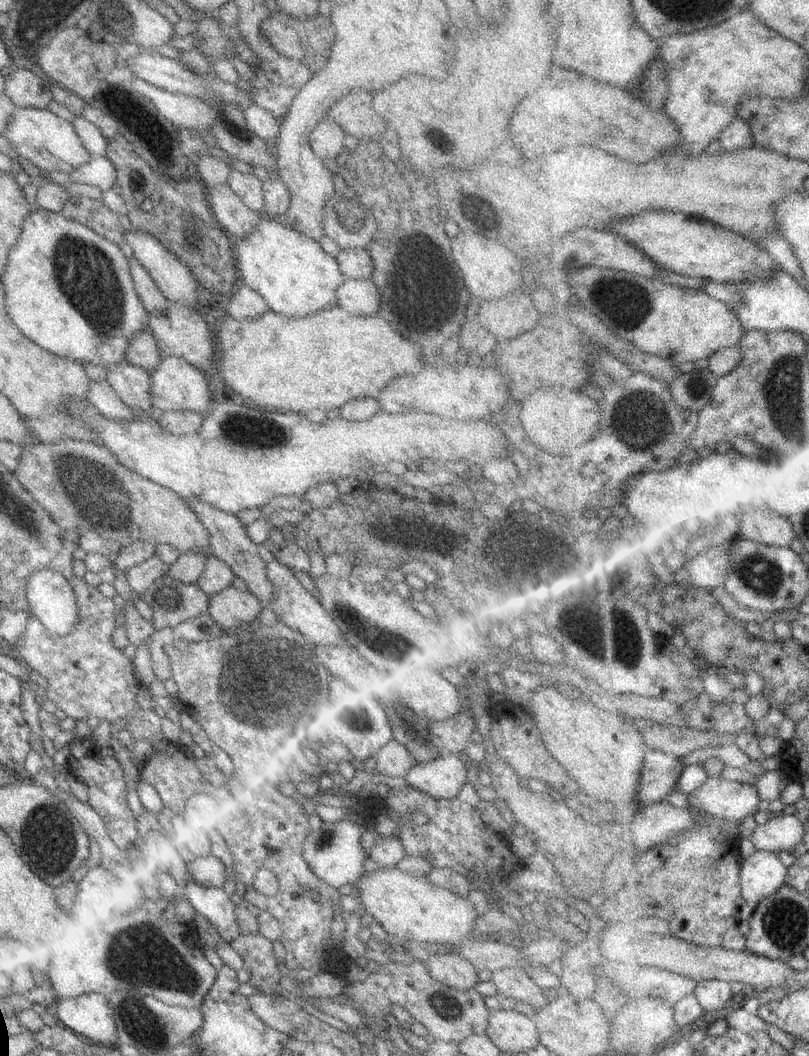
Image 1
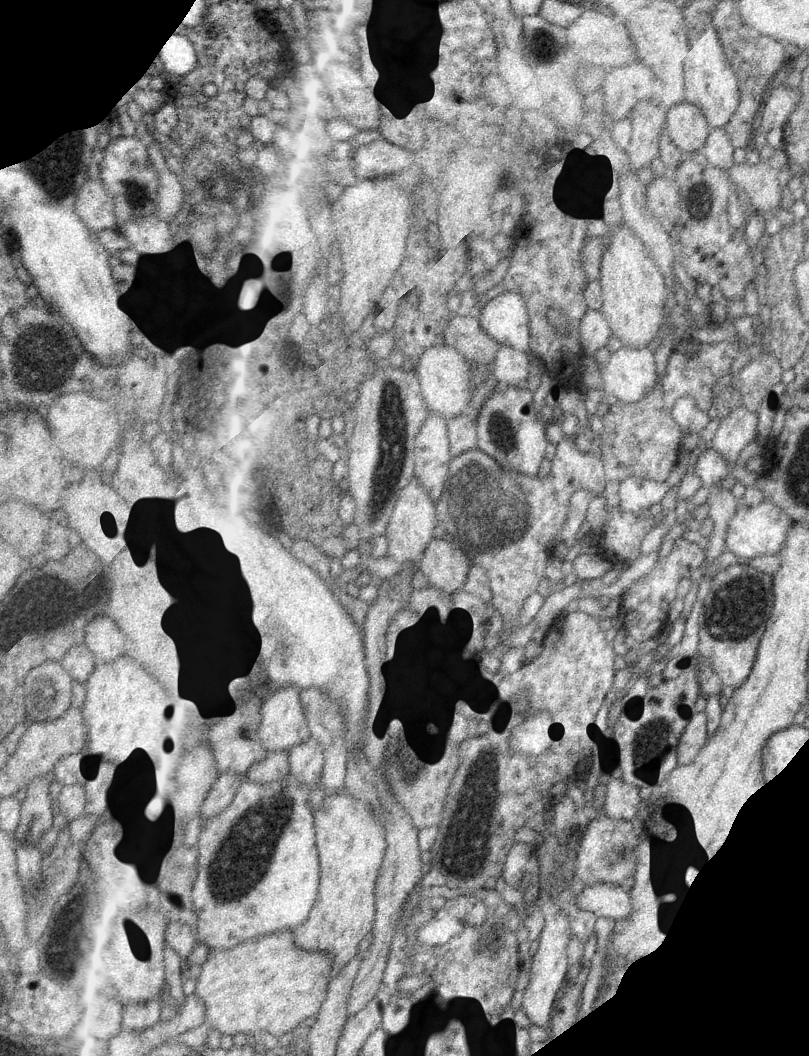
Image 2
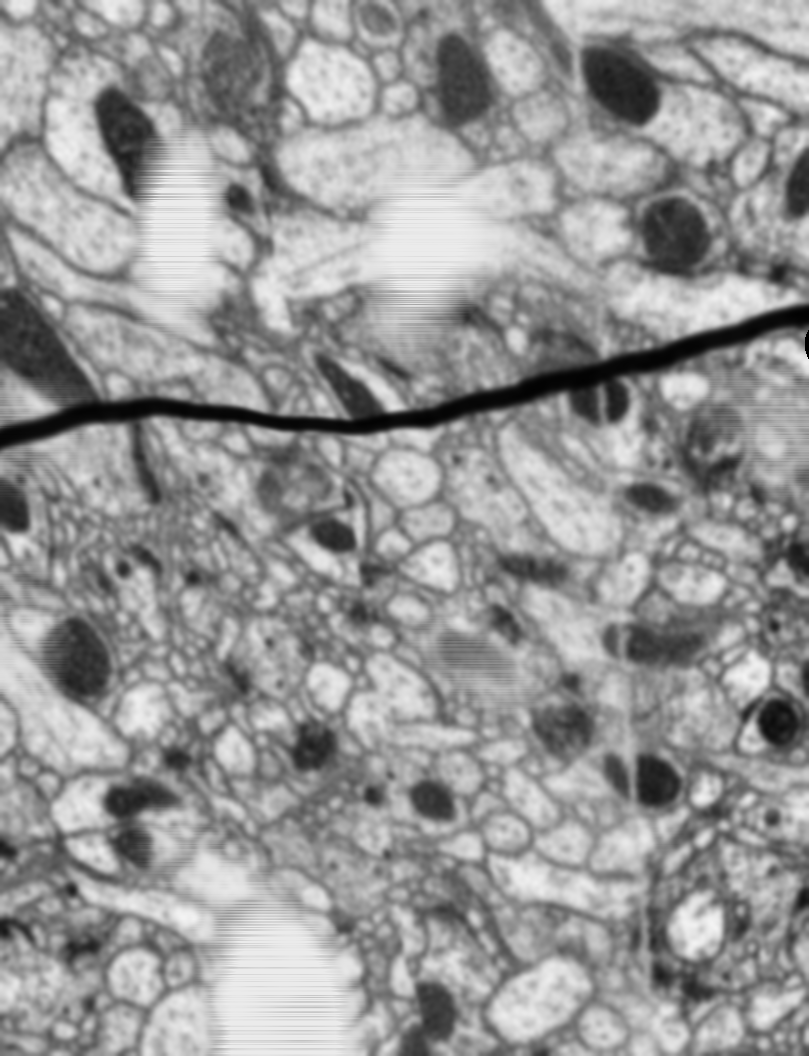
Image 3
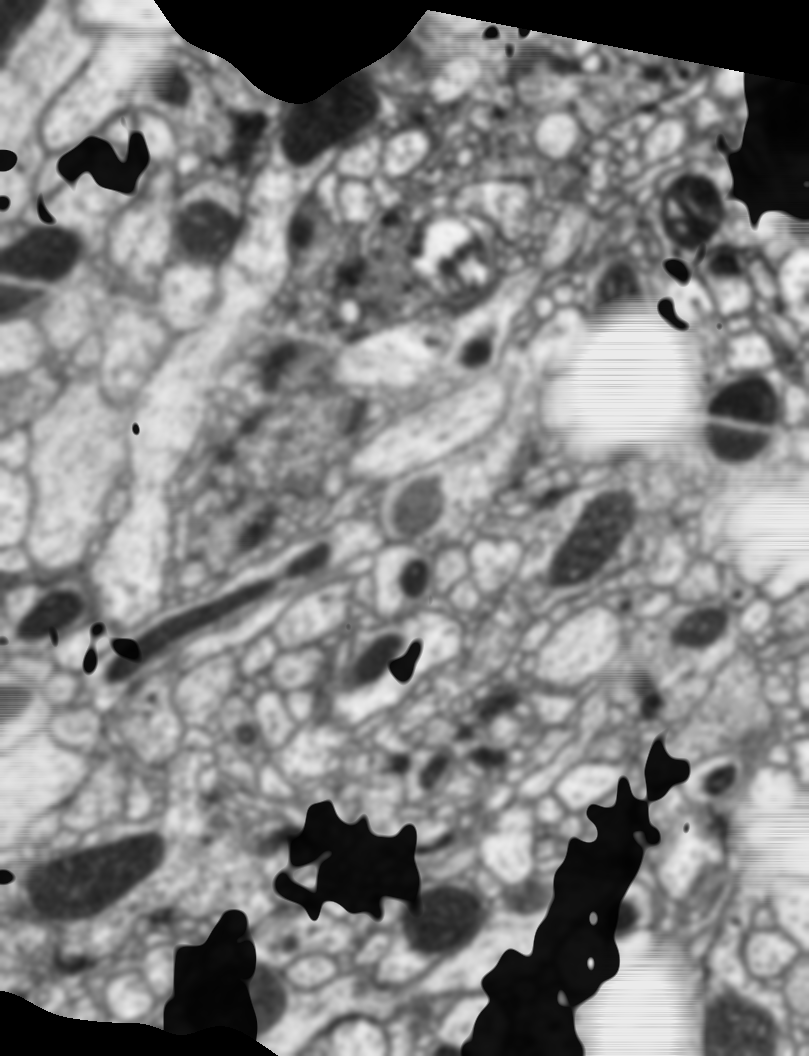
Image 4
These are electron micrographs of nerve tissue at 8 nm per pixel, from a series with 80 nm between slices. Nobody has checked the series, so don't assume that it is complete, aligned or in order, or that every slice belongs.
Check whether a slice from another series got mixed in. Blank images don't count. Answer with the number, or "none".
none

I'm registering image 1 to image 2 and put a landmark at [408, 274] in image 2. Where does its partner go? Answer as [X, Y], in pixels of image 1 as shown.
[535, 750]

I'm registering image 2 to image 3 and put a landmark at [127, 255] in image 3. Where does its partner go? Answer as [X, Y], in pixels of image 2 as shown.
[346, 790]

